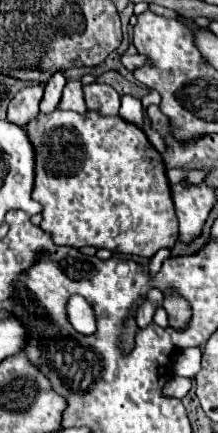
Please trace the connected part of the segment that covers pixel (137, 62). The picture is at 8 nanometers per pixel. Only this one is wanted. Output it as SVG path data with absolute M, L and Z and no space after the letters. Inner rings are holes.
M122 55L120 57L120 63L128 69L128 71L134 71L138 67L142 67L146 63L146 59L142 55Z

